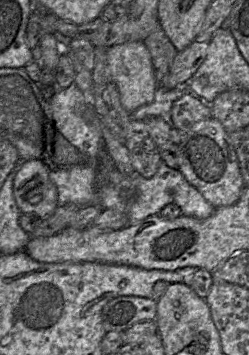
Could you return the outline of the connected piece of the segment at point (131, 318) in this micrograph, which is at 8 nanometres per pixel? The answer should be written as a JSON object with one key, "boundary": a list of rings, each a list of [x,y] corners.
{"boundary":[[[120,296],[111,299],[102,309],[102,324],[106,332],[120,331],[134,324],[155,320],[157,301],[138,296]]]}

